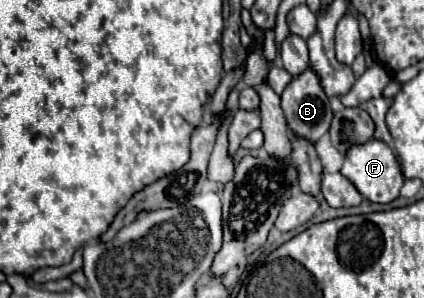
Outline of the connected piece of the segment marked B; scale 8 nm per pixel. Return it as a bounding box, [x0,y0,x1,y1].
[281,67,333,143]

